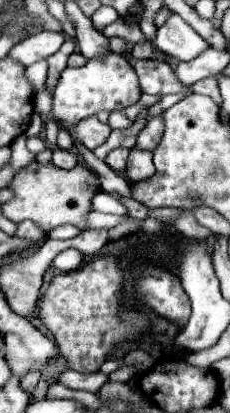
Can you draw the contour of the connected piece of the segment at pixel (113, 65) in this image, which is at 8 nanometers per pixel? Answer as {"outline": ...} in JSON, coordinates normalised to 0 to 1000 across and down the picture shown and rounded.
{"outline":[[[465,119],[439,138],[387,143],[361,162],[283,162],[265,172],[230,220],[222,288],[300,317],[352,288],[404,283],[430,269],[474,269],[474,274],[500,264],[526,269],[561,254],[587,254],[604,240],[613,240],[613,215],[587,167],[535,133]]]}

